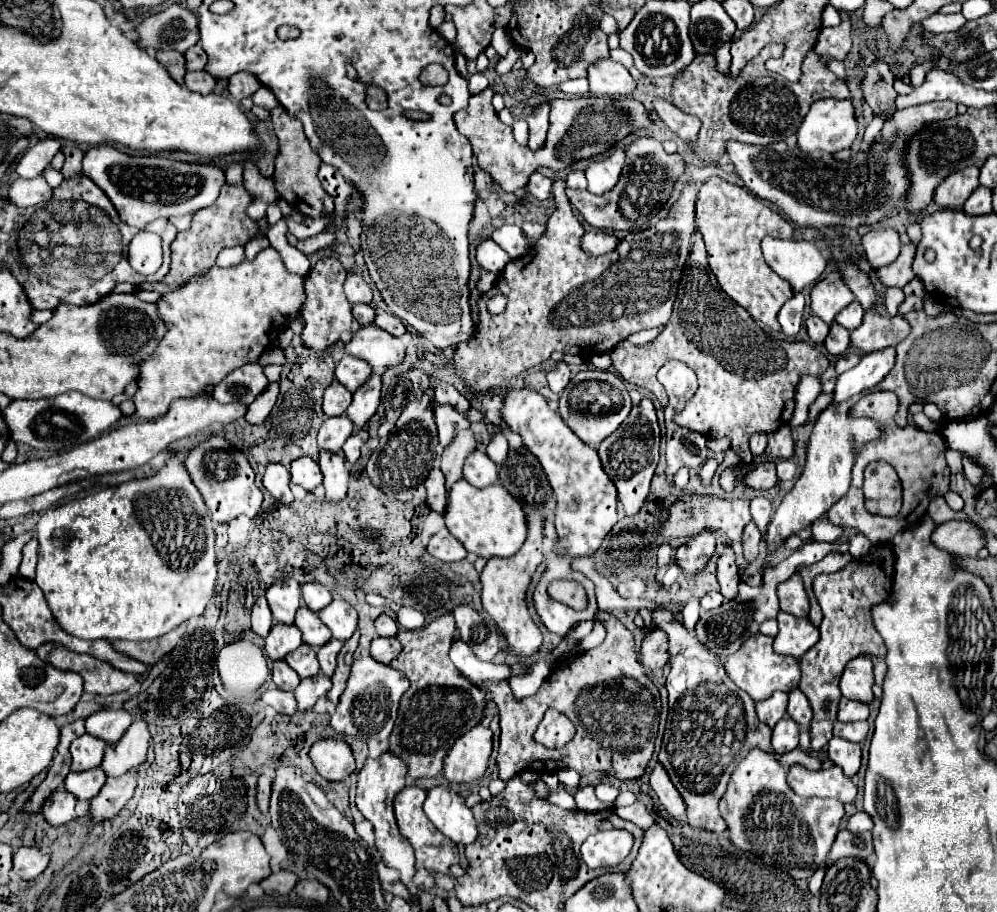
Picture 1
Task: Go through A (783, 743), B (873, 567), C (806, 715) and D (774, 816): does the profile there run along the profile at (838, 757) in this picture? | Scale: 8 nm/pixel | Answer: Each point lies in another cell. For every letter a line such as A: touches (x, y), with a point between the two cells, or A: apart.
A: apart
B: touches (828, 743)
C: apart
D: apart

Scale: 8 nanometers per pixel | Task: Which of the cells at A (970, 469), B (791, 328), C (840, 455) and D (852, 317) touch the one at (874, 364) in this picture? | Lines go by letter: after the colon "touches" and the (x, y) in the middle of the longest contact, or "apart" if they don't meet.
A: apart
B: apart
C: touches (846, 399)
D: apart

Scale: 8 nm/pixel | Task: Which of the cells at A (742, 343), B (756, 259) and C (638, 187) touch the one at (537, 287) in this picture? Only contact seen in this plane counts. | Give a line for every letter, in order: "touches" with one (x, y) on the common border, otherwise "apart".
A: touches (680, 279)
B: touches (694, 205)
C: touches (568, 198)

